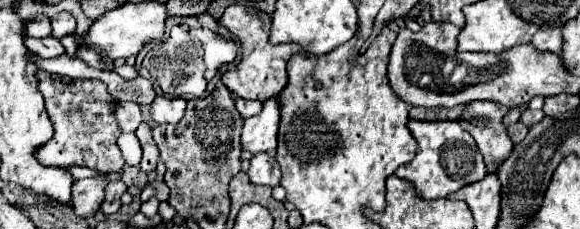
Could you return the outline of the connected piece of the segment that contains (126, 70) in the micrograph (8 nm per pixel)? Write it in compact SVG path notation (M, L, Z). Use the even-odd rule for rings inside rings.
M106 61L106 65L108 65L107 70L114 71L118 73L121 77L124 77L125 79L132 80L138 76L138 72L134 66L124 64L123 66L116 68L114 67L114 65L112 65L112 61Z

